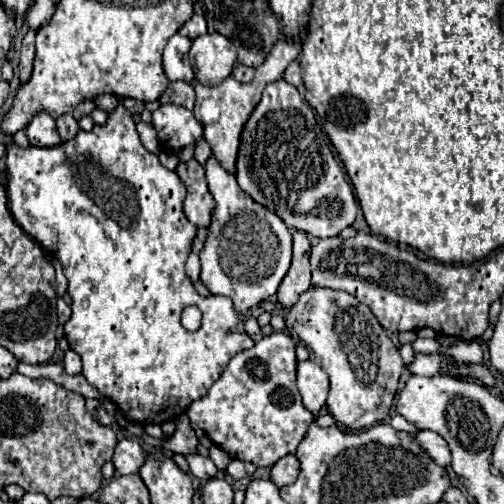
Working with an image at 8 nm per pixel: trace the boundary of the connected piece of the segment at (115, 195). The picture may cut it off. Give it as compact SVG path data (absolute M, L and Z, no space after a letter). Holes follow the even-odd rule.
M118 104L114 110L108 112L108 120L106 124L94 124L92 130L78 130L76 138L66 140L58 146L52 148L42 148L42 146L28 146L28 148L20 148L16 144L10 144L6 150L6 194L8 194L8 202L10 202L10 212L14 216L14 220L18 222L18 226L32 236L54 260L58 260L64 268L64 274L68 278L68 294L72 296L72 316L70 320L64 324L66 330L66 338L70 348L82 358L82 376L94 386L98 388L106 398L110 398L112 402L116 402L116 406L126 414L126 418L130 422L154 422L154 424L162 424L166 420L174 420L176 416L180 416L194 400L198 400L200 396L204 396L208 392L208 388L218 380L218 376L224 372L224 368L228 366L230 358L236 356L238 352L250 348L254 342L252 338L248 338L248 334L230 334L230 330L238 324L238 314L232 306L232 302L226 296L200 296L190 278L184 272L184 264L186 258L190 254L190 244L192 238L196 236L196 228L186 220L184 212L182 212L182 200L186 194L184 184L178 180L178 174L164 168L158 162L158 156L148 152L136 132L136 122L132 118L132 114ZM196 304L202 312L202 326L196 332L188 332L182 328L180 324L180 314L186 306Z

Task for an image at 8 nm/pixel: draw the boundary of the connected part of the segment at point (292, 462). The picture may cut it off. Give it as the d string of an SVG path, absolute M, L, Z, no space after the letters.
M288 454L284 458L280 458L274 466L272 466L272 472L270 472L270 480L278 486L278 488L284 488L288 484L294 484L294 480L298 478L298 472L300 472L300 464L298 464L298 458Z

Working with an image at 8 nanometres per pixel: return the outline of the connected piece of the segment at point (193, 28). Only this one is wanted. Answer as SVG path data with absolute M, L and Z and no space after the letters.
M192 16L180 30L178 30L182 36L188 36L190 40L194 40L196 36L200 34L206 34L206 20L202 16Z

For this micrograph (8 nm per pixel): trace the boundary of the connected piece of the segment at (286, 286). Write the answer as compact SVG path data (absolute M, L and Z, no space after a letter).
M294 230L294 258L286 278L278 290L278 302L284 308L292 308L298 302L298 296L312 288L312 272L310 272L310 248L312 242L306 232Z

